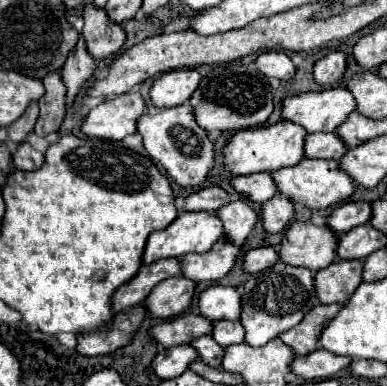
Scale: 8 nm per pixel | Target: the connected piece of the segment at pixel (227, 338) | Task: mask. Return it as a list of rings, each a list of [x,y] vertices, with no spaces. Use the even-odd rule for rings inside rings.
[[[215,321],[211,335],[217,339],[219,345],[229,347],[235,343],[243,343],[245,329],[243,329],[241,321]]]

